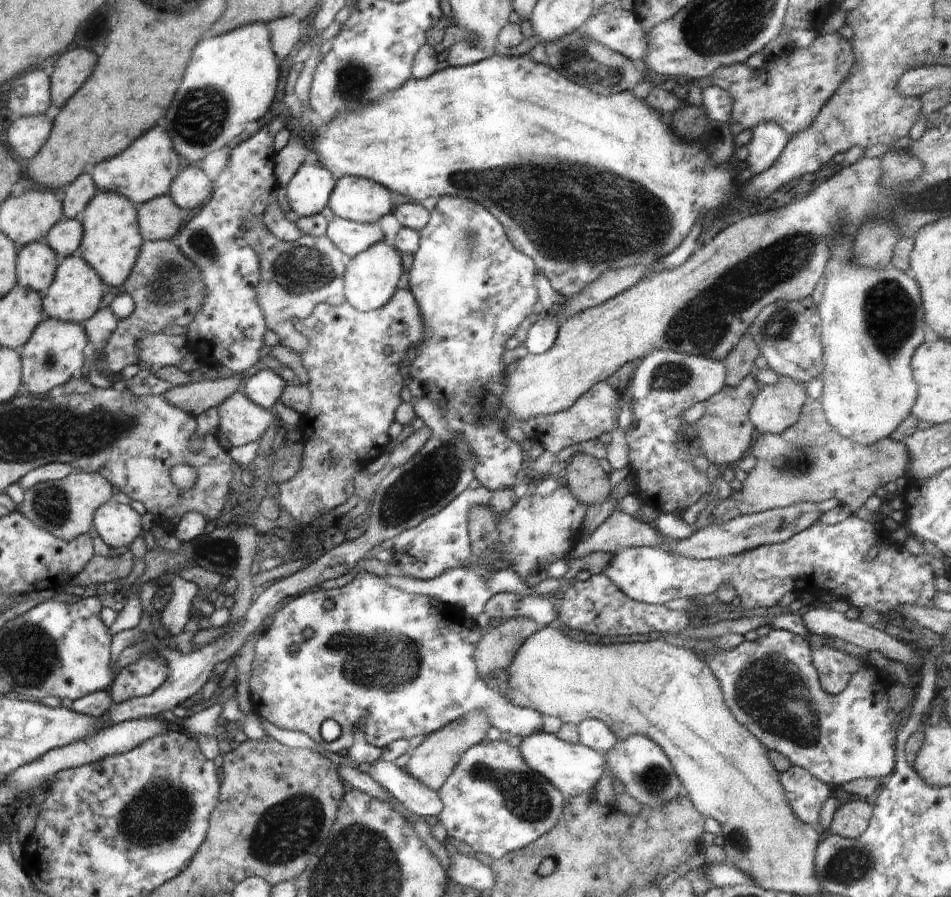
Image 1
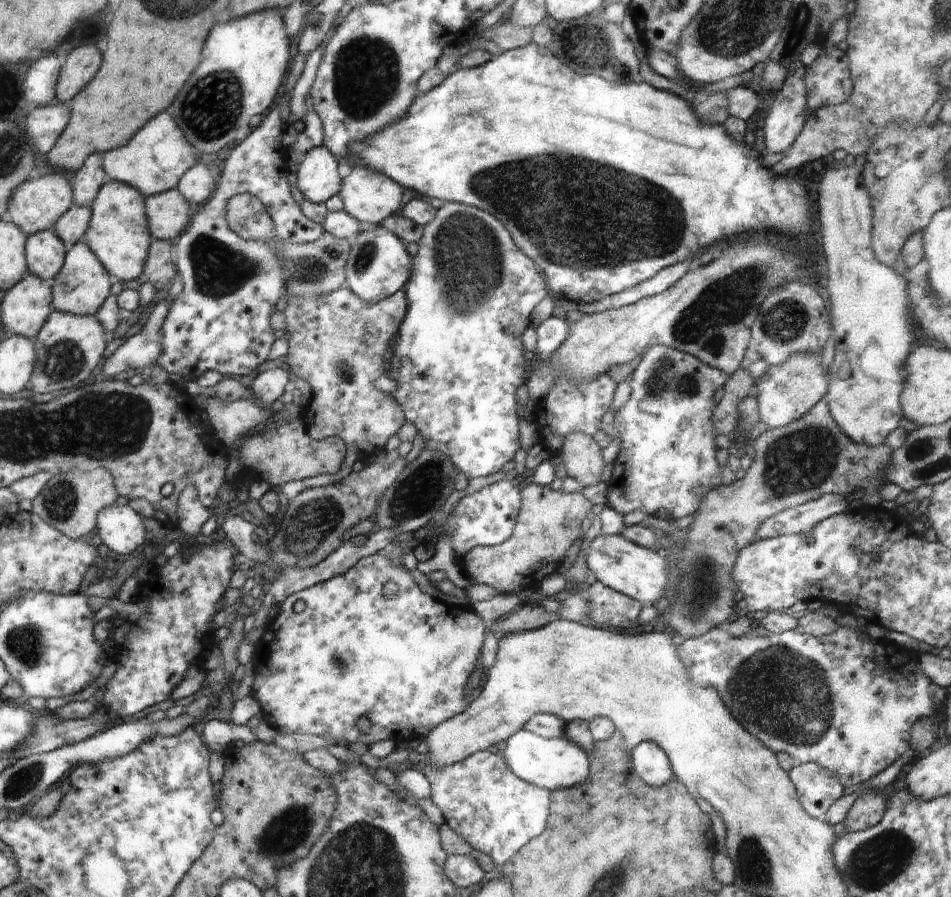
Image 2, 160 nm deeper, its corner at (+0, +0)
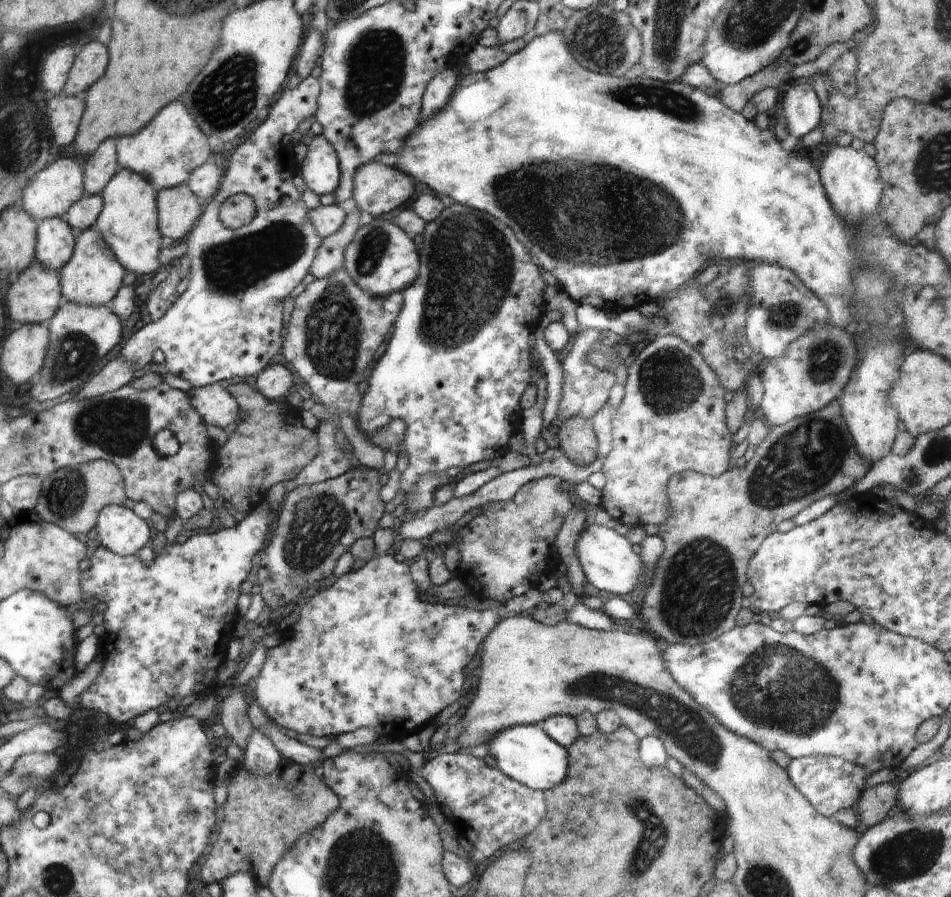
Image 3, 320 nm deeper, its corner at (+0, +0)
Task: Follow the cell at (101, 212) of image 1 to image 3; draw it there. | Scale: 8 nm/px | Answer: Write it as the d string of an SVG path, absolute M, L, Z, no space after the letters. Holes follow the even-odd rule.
M120 168L101 192L103 210L91 226L100 234L101 240L109 244L123 267L137 274L156 272L160 266L160 236L156 216L156 192L154 185L132 169Z

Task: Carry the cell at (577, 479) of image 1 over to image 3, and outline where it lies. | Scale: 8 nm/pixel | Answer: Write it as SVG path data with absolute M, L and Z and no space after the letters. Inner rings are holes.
M573 416L558 422L560 449L574 463L588 466L597 458L597 438L591 419Z

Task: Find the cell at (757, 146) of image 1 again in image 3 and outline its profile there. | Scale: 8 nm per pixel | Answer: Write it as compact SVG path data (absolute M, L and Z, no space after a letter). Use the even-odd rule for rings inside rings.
M808 80L793 81L790 83L790 88L786 92L782 92L778 108L784 108L787 128L790 135L796 138L803 137L821 124L823 108L820 104L820 99L818 99L818 95L816 95L816 91L814 91L814 87L812 87L811 82Z

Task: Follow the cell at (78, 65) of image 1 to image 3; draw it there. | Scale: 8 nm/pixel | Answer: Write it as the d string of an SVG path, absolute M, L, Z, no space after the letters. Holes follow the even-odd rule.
M88 42L80 54L75 56L62 94L74 97L74 94L86 90L90 84L94 84L104 74L106 64L108 64L106 46L100 42Z

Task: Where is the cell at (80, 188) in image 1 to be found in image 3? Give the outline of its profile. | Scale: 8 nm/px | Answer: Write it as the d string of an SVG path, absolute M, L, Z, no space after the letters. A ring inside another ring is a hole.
M112 138L108 144L100 144L91 155L84 168L84 188L89 195L101 194L108 181L118 172L117 142Z

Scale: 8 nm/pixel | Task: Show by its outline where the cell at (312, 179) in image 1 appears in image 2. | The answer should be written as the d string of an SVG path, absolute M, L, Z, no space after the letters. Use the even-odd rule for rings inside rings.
M324 145L314 147L306 154L297 171L297 187L305 198L315 203L325 203L340 192L338 164L334 154Z

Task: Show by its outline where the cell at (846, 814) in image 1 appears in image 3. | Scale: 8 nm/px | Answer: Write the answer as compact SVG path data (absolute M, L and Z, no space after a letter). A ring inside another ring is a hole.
M880 783L865 789L855 806L857 819L869 827L882 822L894 808L897 792L892 783Z

